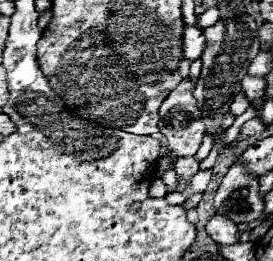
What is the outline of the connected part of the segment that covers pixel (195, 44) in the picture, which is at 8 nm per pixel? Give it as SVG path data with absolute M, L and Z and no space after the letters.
M185 27L185 33L183 33L183 53L189 61L195 61L203 55L203 49L205 49L205 35L199 27Z

